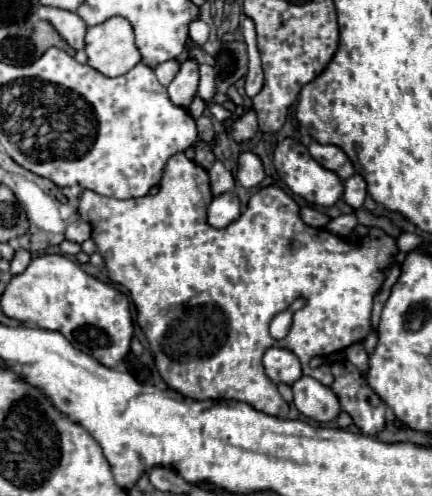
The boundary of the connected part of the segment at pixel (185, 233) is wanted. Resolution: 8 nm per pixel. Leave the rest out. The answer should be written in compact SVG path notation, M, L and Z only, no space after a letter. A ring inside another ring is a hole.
M178 152L164 168L158 194L116 200L84 190L78 204L78 216L92 226L90 238L96 242L98 252L106 262L108 278L130 290L138 310L138 324L150 342L156 368L172 390L194 400L240 400L264 414L286 418L288 404L264 372L264 352L270 346L286 346L300 358L303 375L330 386L330 368L310 368L308 362L312 356L326 358L366 338L372 328L372 300L398 254L396 238L384 234L380 228L368 228L368 234L360 240L340 238L326 228L312 228L302 222L300 206L294 198L278 186L260 188L250 198L248 208L240 218L226 228L212 228L206 222L206 208L210 202L212 192L208 172L186 158L184 152ZM298 298L304 300L304 308L294 312L288 336L274 340L268 332L270 320Z

